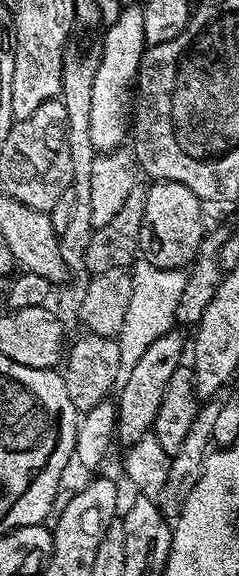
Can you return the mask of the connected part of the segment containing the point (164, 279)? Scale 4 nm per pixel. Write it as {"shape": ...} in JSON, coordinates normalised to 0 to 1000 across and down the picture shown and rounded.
{"shape":[[[586,448],[548,464],[552,512],[536,538],[523,543],[519,563],[506,576],[485,583],[502,597],[502,639],[490,642],[481,665],[510,668],[536,660],[540,648],[565,639],[569,630],[603,618],[607,606],[661,590],[732,564],[732,542],[741,523],[770,507],[782,479],[766,467],[669,467],[628,453]]]}

